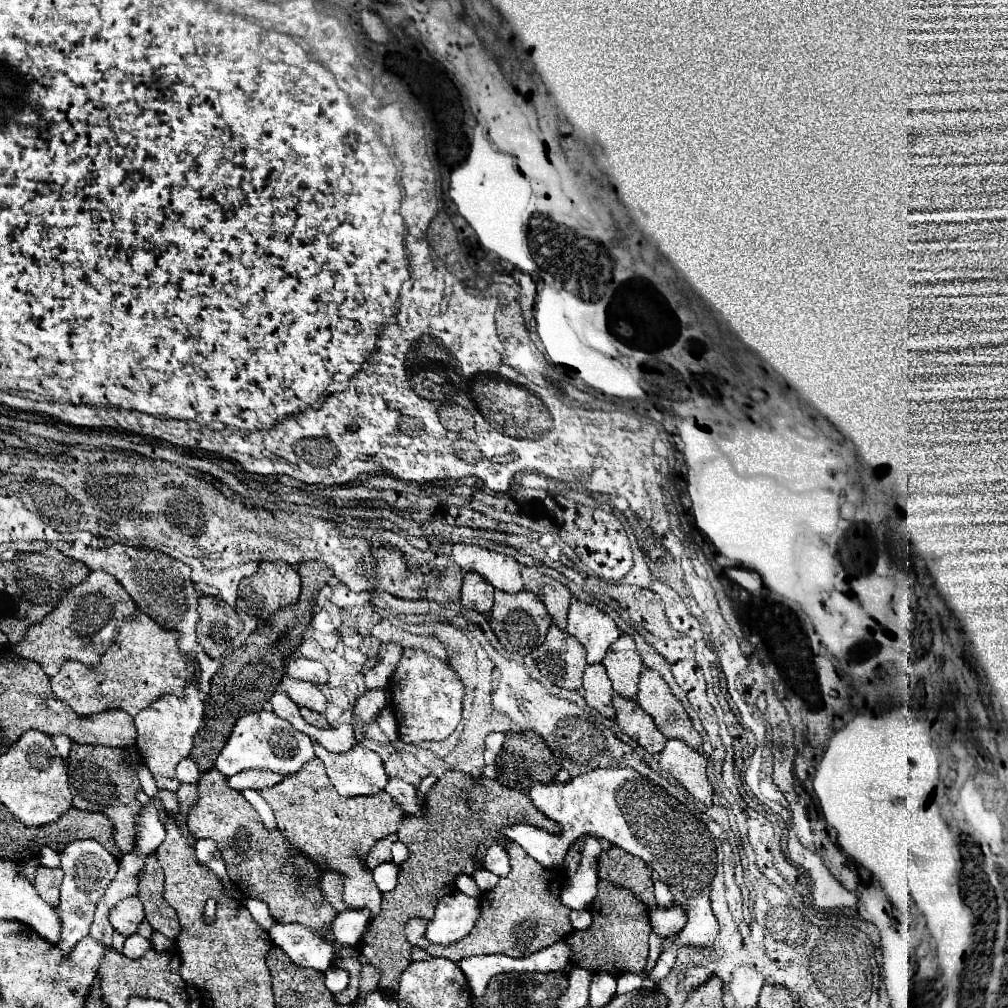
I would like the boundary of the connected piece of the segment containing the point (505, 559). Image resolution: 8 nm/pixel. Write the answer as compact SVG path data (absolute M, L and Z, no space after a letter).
M456 543L452 547L452 557L456 559L462 571L478 573L498 591L504 591L504 593L522 591L520 565L508 555L494 553L478 545Z

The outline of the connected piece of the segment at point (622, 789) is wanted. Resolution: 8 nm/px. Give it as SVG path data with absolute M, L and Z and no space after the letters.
M594 769L568 783L538 783L530 789L530 799L548 819L560 825L556 851L534 853L540 865L546 869L558 869L562 867L568 847L578 837L604 837L652 867L658 879L670 887L674 903L686 909L688 921L676 935L674 943L660 953L656 967L650 971L652 981L660 981L668 975L675 963L678 947L702 949L714 943L720 931L708 897L710 883L714 879L714 837L682 803L658 803L658 797L650 797L650 791L640 791L640 775L636 775L634 769Z

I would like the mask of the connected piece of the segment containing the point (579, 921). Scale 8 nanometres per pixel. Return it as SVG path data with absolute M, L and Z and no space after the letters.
M582 909L582 911L572 911L570 921L572 921L574 929L588 929L590 923L592 923L592 917L590 917L590 913L586 909Z

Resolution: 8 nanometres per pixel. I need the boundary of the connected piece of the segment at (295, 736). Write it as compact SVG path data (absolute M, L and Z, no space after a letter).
M258 711L246 717L240 717L234 723L224 749L214 761L214 767L226 777L236 775L240 771L248 771L248 769L254 769L254 771L266 769L266 771L282 773L282 775L294 775L312 757L314 757L314 749L308 735L296 731L288 721L280 719L272 711Z

